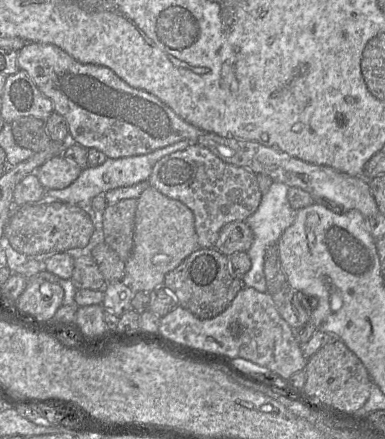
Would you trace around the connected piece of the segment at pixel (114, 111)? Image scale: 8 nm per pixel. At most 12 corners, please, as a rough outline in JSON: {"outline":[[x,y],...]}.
{"outline":[[29,42],[17,64],[108,158],[208,133],[110,68]]}

